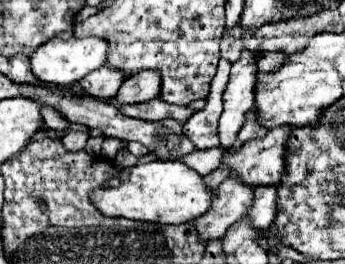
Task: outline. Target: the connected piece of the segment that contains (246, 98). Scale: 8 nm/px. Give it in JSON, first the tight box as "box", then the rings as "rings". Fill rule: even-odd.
{"box":[219,50,257,152],"rings":[[[245,50],[241,54],[241,60],[231,66],[231,78],[229,78],[229,84],[223,92],[223,114],[219,120],[219,142],[221,142],[219,148],[223,148],[225,152],[229,152],[237,144],[237,134],[245,124],[247,112],[251,112],[251,108],[253,108],[251,90],[255,88],[255,70],[257,70],[255,58],[253,58],[253,54],[247,54]]]}

